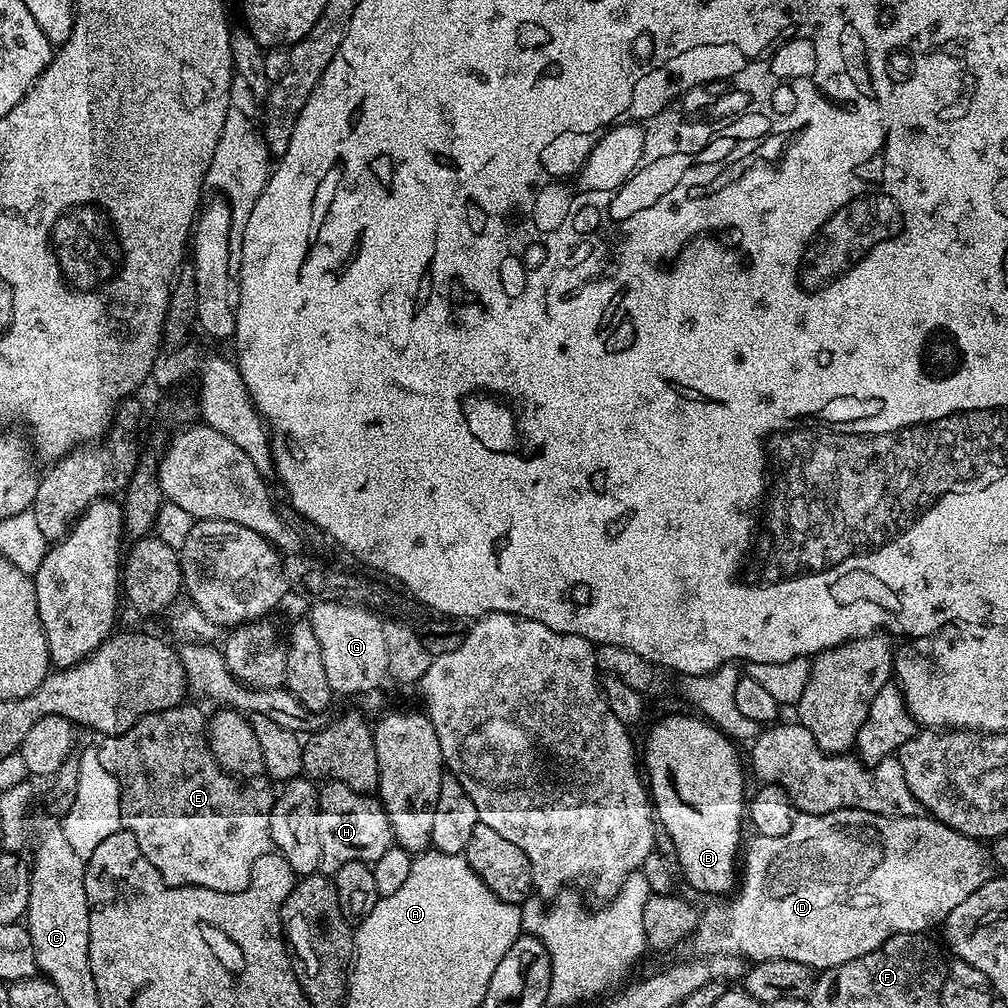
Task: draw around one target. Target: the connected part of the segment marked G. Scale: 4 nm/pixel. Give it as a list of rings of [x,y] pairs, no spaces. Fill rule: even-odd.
[[[321,600],[313,603],[310,619],[315,637],[318,638],[318,647],[322,650],[322,663],[326,669],[326,679],[330,682],[333,693],[352,696],[355,692],[367,694],[377,691],[380,683],[388,676],[388,663],[386,662],[386,645],[382,635],[384,620],[376,617],[375,611],[367,612],[368,608],[359,604],[338,601]]]

